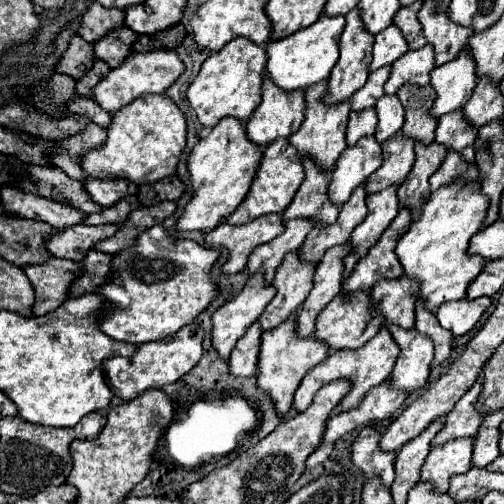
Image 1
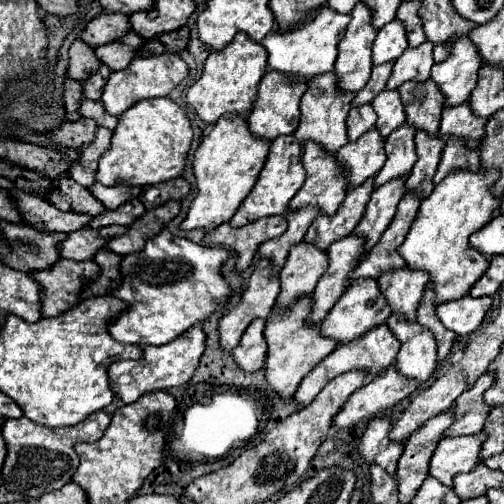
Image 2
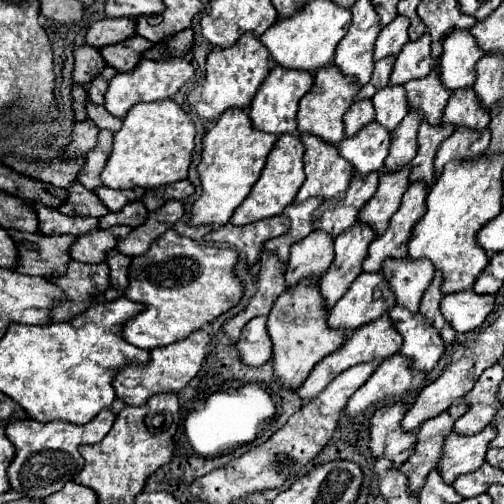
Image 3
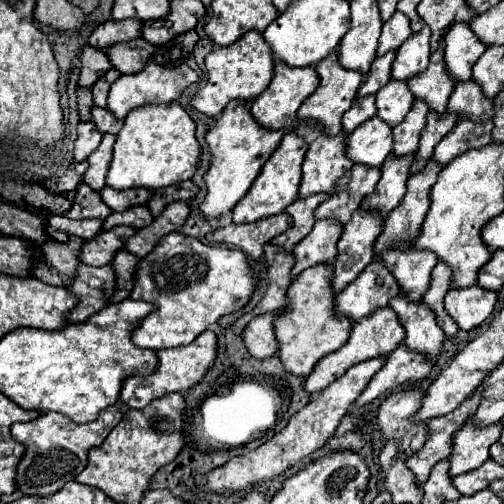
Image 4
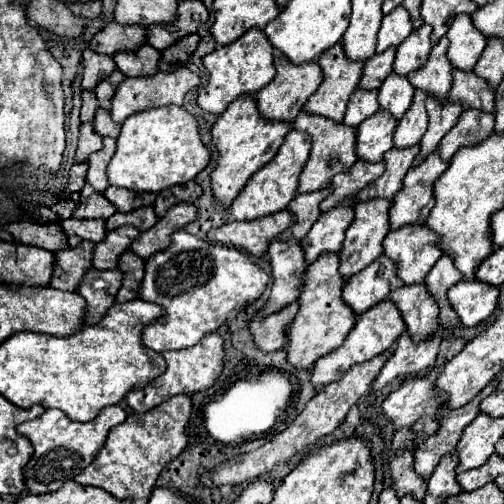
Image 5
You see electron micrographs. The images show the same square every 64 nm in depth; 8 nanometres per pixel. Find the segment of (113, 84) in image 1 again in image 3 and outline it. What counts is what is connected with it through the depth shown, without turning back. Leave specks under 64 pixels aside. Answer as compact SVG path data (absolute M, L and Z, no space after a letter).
M170 58L162 62L154 60L142 60L132 72L116 74L110 80L108 92L106 92L106 110L118 118L124 118L126 112L138 104L138 102L154 102L154 100L166 100L172 98L188 80L194 78L194 68L182 60L182 58Z

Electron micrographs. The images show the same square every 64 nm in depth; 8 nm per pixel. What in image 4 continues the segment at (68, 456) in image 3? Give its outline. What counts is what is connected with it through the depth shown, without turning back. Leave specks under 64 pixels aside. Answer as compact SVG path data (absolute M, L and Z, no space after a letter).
M108 406L100 412L98 420L88 424L76 424L68 420L68 416L56 412L46 412L32 422L14 424L12 436L26 446L26 454L18 464L18 488L30 496L48 496L58 492L84 470L88 464L88 450L100 446L120 420L122 412L116 406Z

